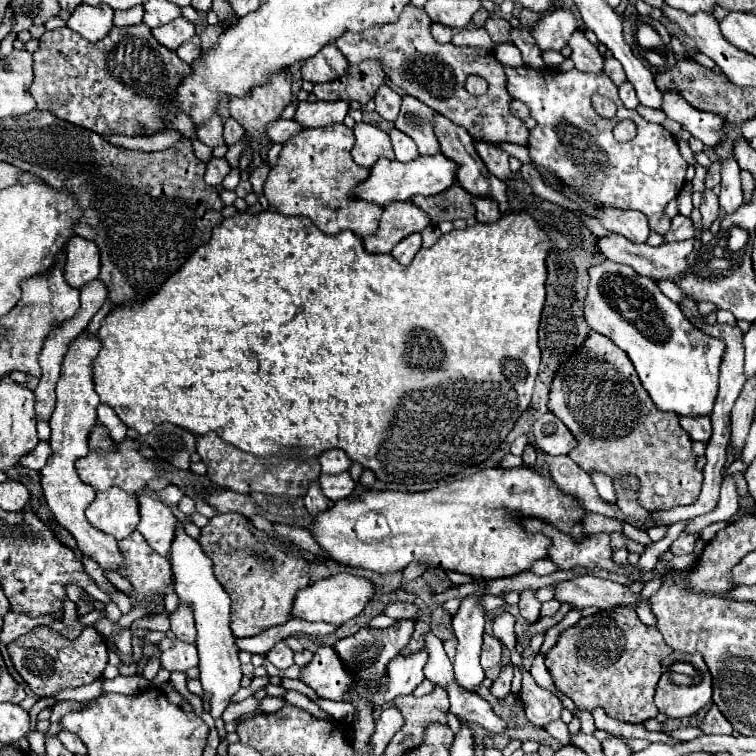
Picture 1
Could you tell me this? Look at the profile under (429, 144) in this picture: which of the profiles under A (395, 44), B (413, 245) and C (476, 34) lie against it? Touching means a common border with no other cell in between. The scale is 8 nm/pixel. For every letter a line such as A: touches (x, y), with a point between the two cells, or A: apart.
A: touches (421, 102)
B: apart
C: apart

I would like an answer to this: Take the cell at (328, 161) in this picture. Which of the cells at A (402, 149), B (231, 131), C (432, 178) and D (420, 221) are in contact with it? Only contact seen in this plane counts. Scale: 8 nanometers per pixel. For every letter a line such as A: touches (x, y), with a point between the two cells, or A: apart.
A: apart
B: apart
C: touches (361, 199)
D: touches (376, 226)

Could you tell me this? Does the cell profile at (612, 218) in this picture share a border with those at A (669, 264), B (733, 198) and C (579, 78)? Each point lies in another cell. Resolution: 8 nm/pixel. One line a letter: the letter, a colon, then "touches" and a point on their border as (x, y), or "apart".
A: touches (628, 239)
B: apart
C: touches (628, 210)

